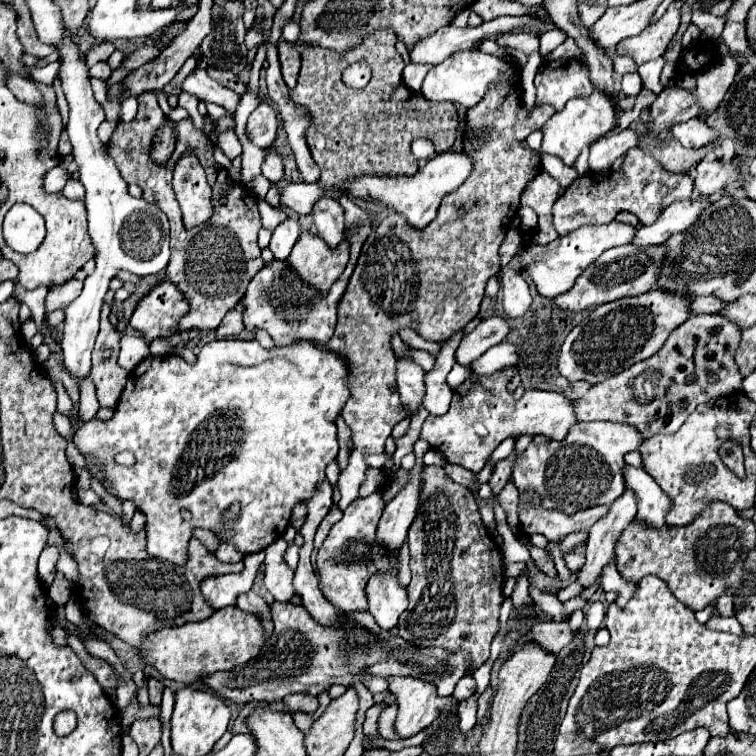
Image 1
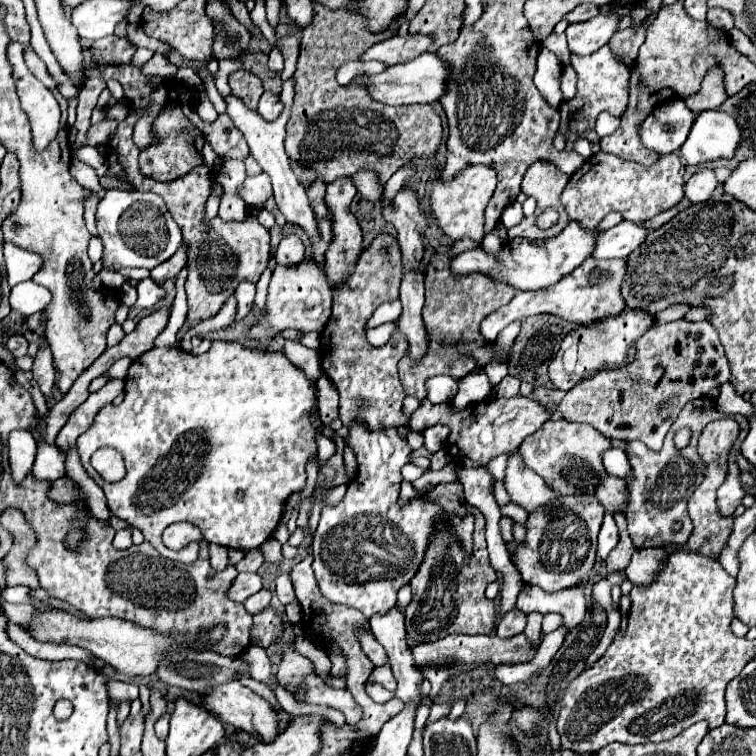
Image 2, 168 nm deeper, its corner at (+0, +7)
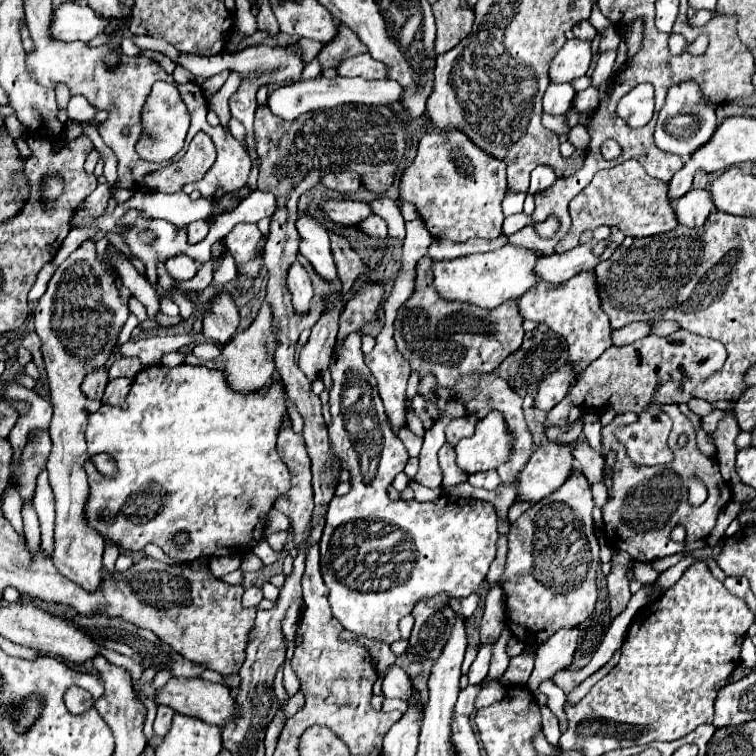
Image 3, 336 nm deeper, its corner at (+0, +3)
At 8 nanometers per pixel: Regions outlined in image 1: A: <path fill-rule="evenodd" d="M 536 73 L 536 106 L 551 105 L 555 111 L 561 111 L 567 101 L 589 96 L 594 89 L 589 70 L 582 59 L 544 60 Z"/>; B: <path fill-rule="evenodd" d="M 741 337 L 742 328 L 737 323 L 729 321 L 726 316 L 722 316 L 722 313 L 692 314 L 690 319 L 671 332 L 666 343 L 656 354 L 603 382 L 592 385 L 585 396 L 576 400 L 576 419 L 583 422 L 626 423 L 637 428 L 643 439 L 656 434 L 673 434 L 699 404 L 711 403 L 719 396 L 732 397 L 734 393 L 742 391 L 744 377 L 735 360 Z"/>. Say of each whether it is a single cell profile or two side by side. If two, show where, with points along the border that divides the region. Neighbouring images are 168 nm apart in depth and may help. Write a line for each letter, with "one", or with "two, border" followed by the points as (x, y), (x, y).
A: one
B: one

